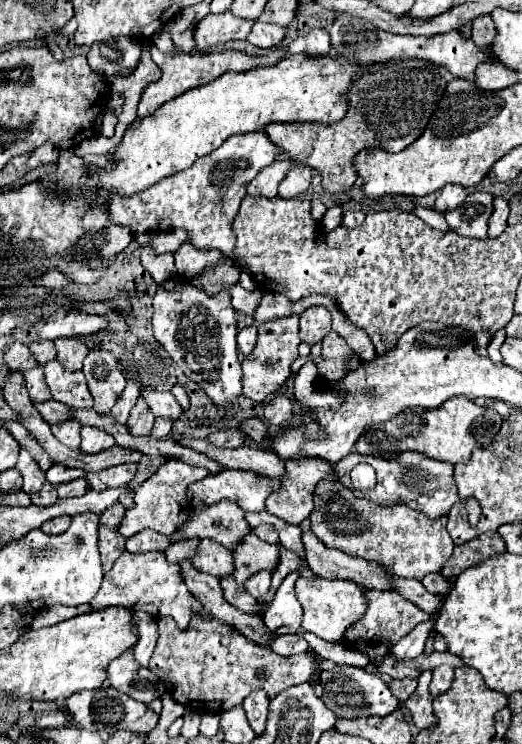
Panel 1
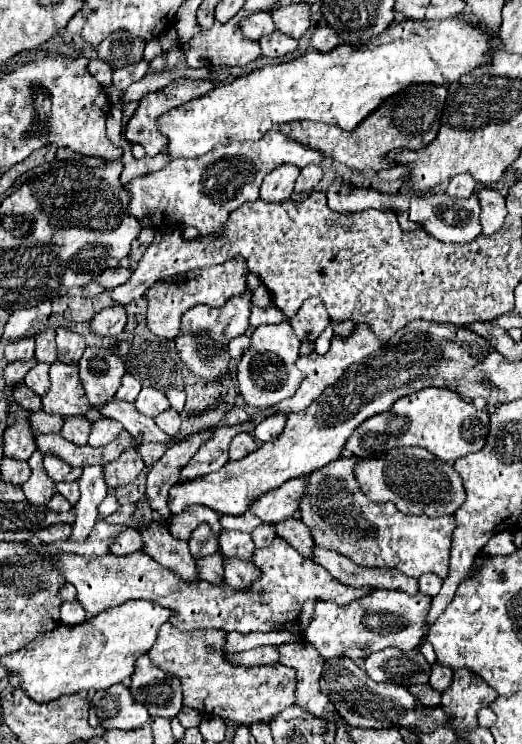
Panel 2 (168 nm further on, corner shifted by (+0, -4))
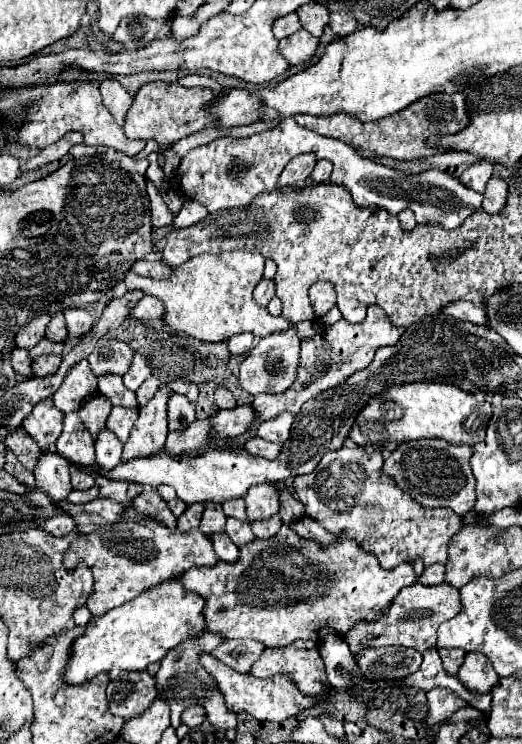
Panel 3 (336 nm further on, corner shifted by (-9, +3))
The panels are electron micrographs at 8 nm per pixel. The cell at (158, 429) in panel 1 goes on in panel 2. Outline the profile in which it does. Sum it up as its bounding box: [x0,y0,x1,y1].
[154,408,180,436]

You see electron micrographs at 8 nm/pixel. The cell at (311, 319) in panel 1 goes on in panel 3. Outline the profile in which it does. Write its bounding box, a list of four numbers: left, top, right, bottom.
[309,283,335,317]

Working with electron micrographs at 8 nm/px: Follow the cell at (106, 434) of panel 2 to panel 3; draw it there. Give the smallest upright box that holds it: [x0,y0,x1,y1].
[107,407,137,443]

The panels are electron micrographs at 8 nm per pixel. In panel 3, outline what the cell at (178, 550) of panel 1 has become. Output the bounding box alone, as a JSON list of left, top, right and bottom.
[199,503,227,537]

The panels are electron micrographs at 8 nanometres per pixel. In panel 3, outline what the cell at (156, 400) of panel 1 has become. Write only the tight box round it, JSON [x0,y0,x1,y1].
[135,375,161,407]

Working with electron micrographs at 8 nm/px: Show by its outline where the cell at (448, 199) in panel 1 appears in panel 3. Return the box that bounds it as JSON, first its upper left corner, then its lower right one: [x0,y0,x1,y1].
[461,161,493,193]

